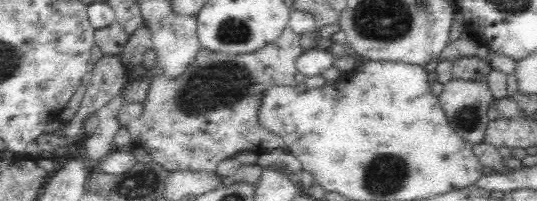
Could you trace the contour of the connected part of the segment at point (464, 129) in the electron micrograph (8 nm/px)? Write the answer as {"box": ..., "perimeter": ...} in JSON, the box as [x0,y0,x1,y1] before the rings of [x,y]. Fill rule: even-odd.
{"box":[439,74,495,145],"perimeter":[[[488,74],[472,80],[451,78],[443,84],[442,93],[439,95],[441,107],[453,133],[458,134],[471,145],[482,143],[486,139],[487,127],[490,122],[487,109],[495,101],[487,77]]]}

